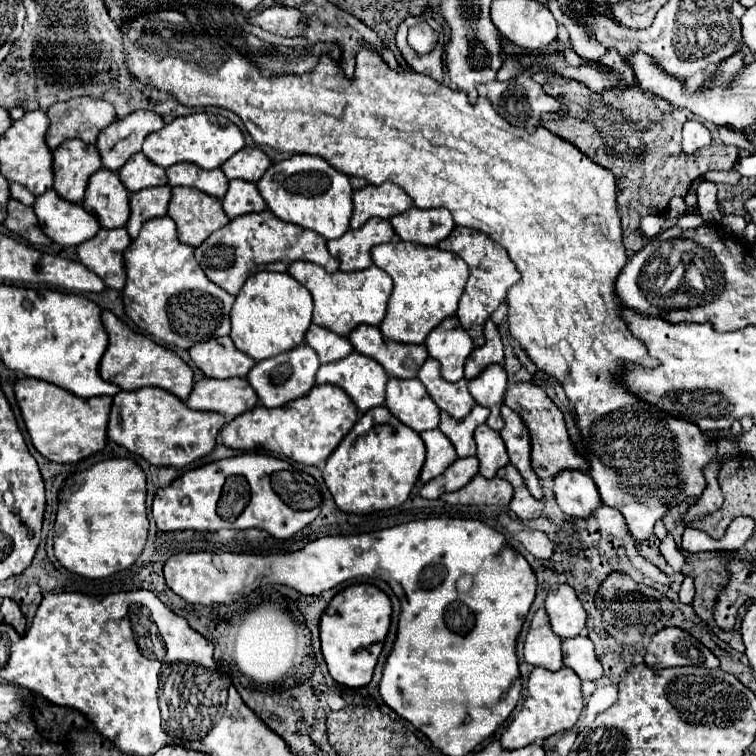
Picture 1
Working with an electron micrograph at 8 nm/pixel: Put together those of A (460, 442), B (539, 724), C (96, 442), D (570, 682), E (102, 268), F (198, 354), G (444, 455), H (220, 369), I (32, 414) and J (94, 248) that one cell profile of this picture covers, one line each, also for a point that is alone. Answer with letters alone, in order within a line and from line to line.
A
B D
C I
E J
F H
G

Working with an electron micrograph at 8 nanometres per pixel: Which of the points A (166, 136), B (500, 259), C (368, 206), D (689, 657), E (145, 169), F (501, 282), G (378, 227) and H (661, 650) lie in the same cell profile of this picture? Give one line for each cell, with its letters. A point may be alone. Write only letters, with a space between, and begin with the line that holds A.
A
B F
C
D H
E
G

